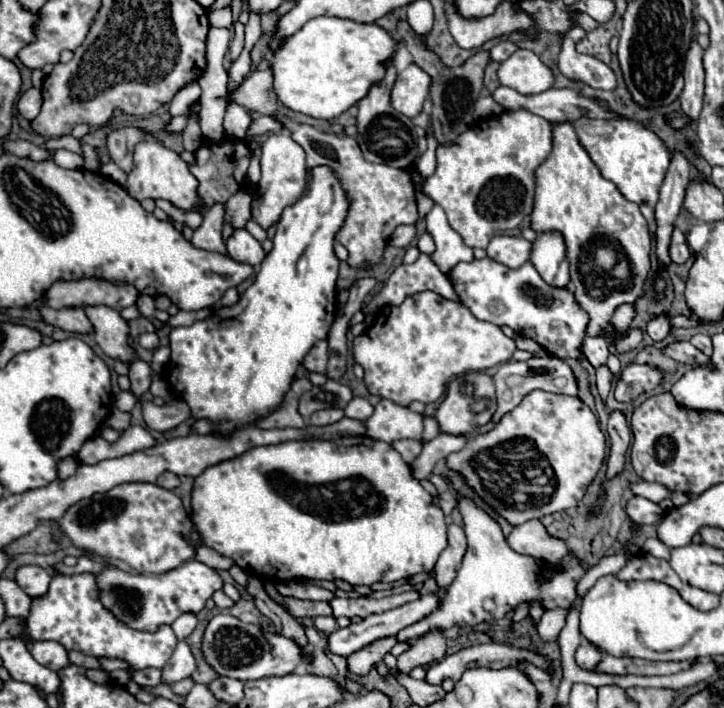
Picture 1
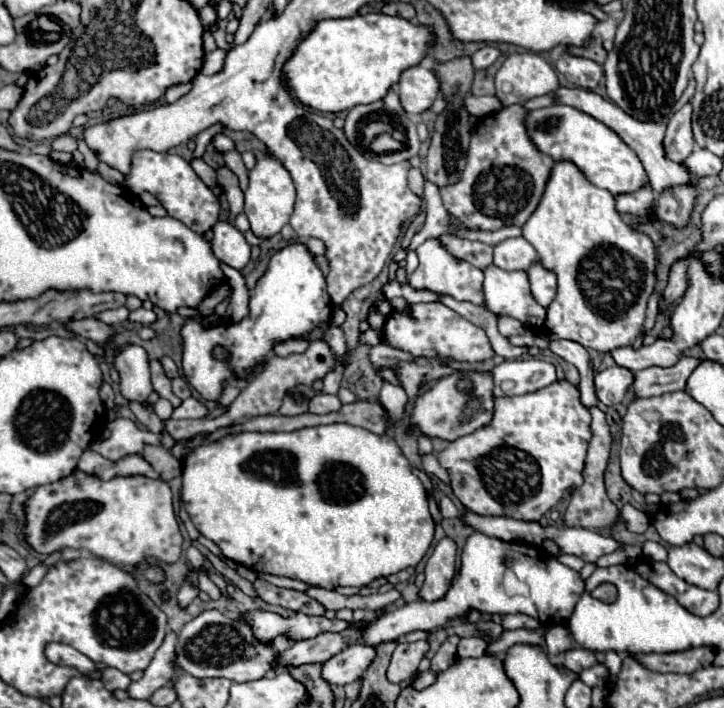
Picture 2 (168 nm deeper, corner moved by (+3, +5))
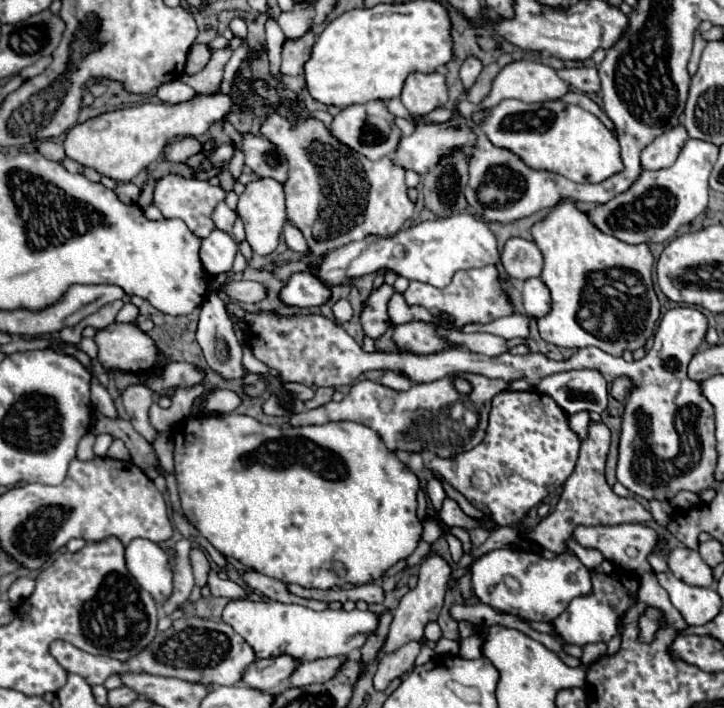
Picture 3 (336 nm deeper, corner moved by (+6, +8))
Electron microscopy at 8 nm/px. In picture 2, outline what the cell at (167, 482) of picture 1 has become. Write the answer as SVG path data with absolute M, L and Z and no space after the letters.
M144 446L142 458L162 476L164 482L182 474L182 464L162 446Z

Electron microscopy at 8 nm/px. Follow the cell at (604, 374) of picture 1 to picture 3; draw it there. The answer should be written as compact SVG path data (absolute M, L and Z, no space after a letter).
M591 421L587 437L581 441L581 451L579 451L575 471L563 483L563 493L561 493L561 499L559 499L555 511L549 513L535 529L531 529L527 533L529 539L537 541L541 547L545 547L553 553L563 553L563 551L567 551L565 541L571 537L571 533L577 525L647 523L653 519L651 513L641 503L637 503L633 497L629 497L629 499L617 497L611 491L611 487L605 483L605 459L609 453L609 441L611 441L609 427L601 421Z

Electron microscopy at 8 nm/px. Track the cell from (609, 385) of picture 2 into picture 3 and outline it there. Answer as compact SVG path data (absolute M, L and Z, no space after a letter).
M597 369L553 373L537 383L537 391L545 391L545 395L553 397L569 415L577 411L603 413L609 403L607 379Z

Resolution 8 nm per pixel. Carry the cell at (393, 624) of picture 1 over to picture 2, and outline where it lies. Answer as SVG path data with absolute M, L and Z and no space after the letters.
M354 624L340 634L326 632L326 634L312 638L312 640L294 642L288 650L276 654L276 662L274 662L272 670L296 668L296 666L304 666L304 664L324 664L334 654L338 654L344 646L356 644L360 640L358 626L360 624Z

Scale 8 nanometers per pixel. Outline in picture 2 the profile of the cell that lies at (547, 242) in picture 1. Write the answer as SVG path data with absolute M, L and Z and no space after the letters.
M534 262L534 266L528 270L530 278L530 290L536 302L544 308L550 306L552 298L556 296L556 274L546 270L540 262Z

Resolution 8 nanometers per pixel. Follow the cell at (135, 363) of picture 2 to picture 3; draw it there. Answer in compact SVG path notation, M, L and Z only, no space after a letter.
M135 383L135 385L129 385L129 387L121 393L121 399L123 399L125 411L129 413L131 423L133 423L133 427L137 429L137 433L141 433L147 441L153 441L153 437L155 437L157 431L151 427L149 415L147 415L149 407L151 407L151 403L153 403L153 393L151 393L151 389L145 387L145 385Z

